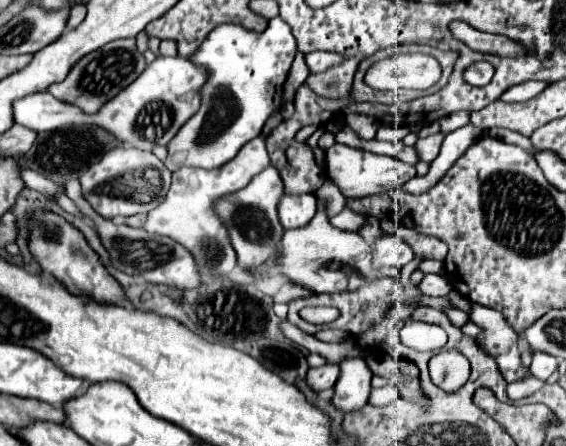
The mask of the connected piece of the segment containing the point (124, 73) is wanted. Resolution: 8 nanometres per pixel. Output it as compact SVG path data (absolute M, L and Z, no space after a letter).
M117 39L107 43L105 47L93 51L91 55L85 55L67 75L63 83L51 85L47 91L57 97L59 101L71 103L81 107L85 113L97 113L101 105L105 105L109 99L113 99L119 91L123 91L127 85L131 85L145 69L143 53L137 51L135 39Z

